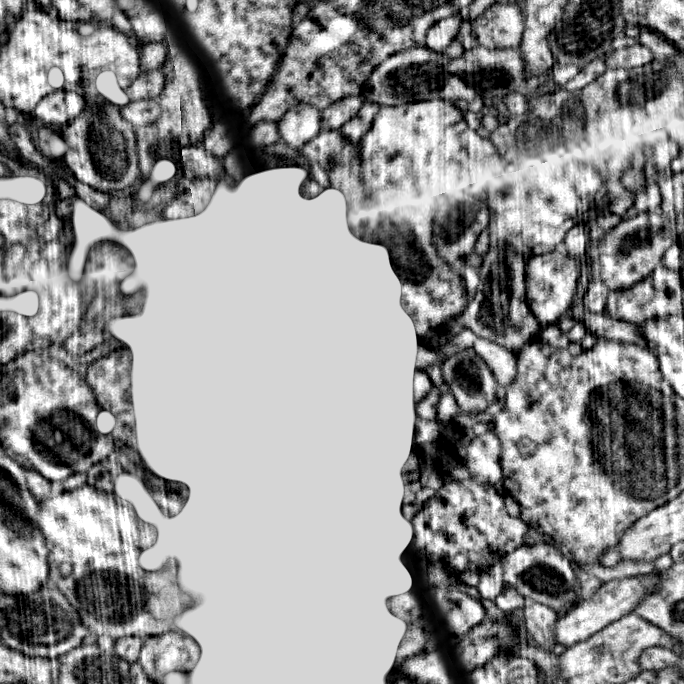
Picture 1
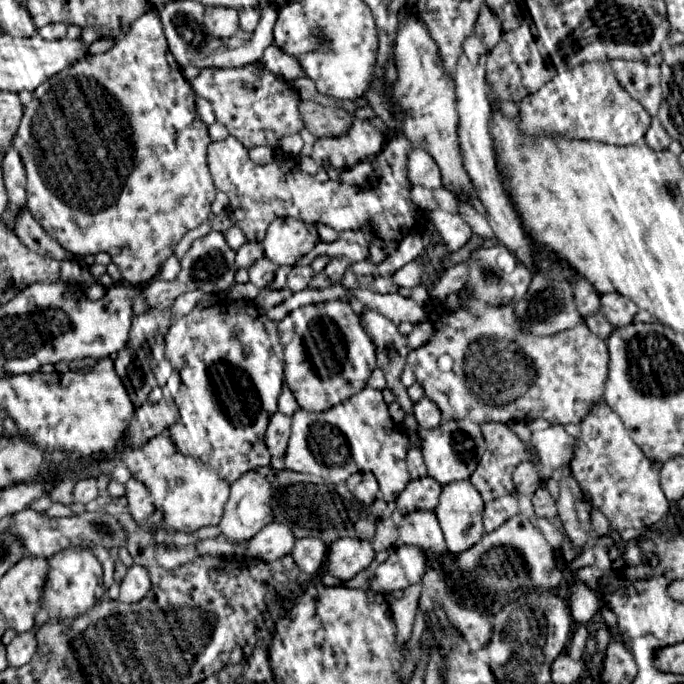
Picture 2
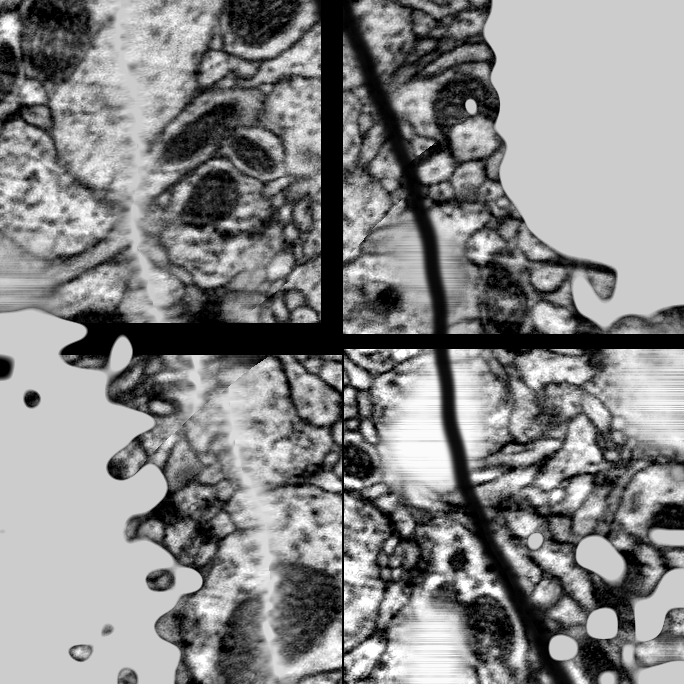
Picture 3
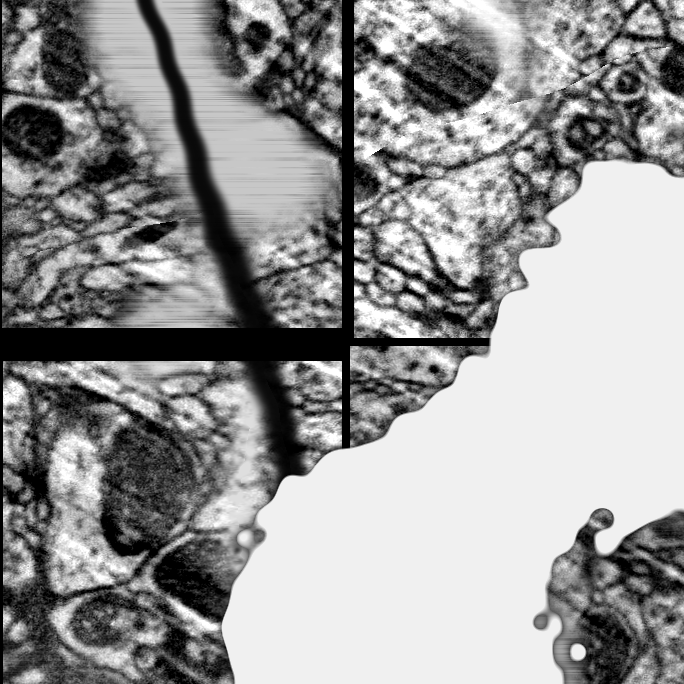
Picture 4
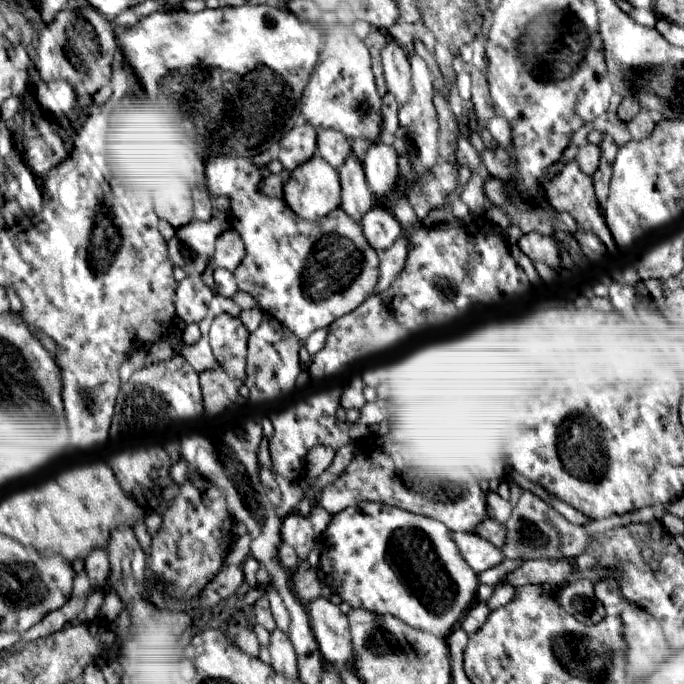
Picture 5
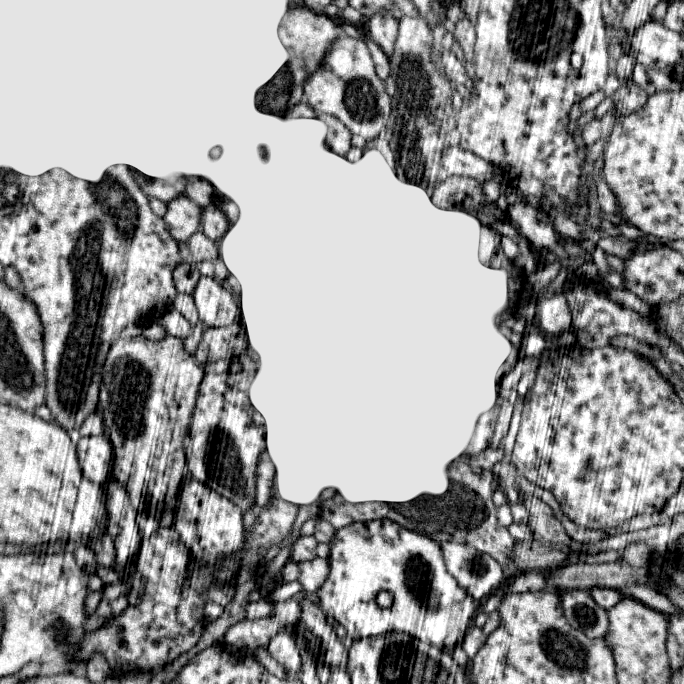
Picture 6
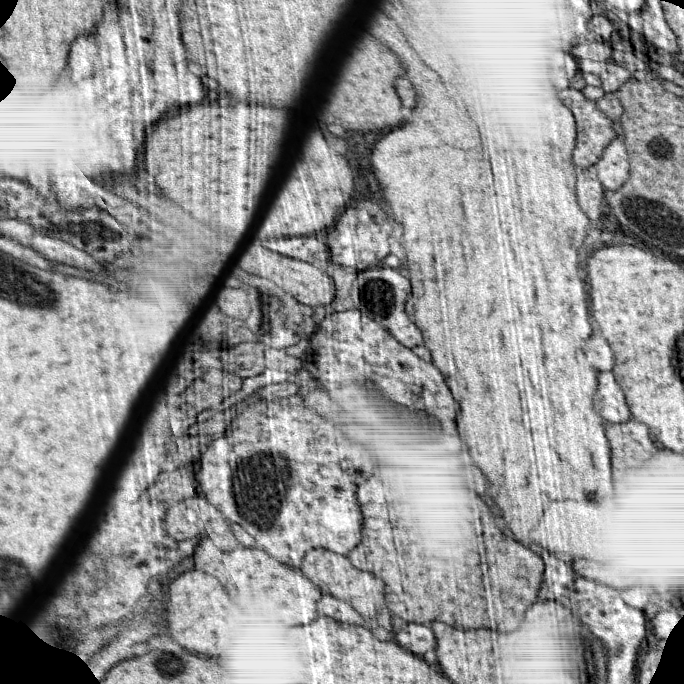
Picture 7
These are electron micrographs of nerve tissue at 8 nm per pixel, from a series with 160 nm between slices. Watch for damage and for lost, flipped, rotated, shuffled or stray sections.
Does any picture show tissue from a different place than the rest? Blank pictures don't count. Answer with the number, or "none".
7

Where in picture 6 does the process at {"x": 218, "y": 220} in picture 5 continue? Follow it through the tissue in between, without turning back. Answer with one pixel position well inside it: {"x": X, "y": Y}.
{"x": 181, "y": 217}

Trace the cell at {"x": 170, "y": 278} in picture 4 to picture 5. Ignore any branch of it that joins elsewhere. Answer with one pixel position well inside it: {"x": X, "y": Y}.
{"x": 395, "y": 64}

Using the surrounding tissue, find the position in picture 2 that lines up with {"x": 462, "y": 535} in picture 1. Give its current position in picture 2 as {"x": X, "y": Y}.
{"x": 266, "y": 104}

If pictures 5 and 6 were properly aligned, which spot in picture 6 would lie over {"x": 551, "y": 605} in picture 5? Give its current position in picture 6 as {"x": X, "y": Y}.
{"x": 555, "y": 615}

